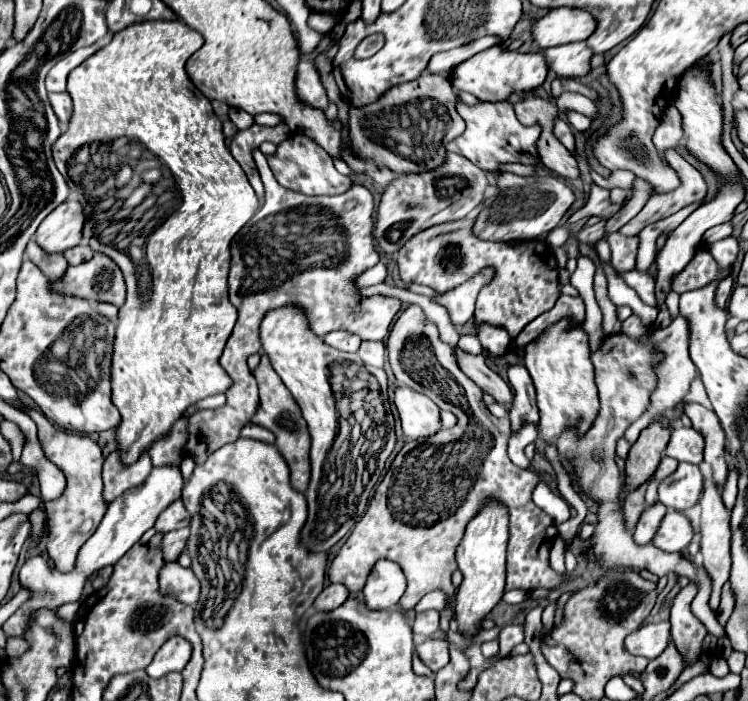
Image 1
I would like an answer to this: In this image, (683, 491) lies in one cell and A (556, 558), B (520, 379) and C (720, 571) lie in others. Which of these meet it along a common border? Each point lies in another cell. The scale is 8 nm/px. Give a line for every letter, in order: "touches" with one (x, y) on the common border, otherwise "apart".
A: apart
B: apart
C: touches (702, 492)

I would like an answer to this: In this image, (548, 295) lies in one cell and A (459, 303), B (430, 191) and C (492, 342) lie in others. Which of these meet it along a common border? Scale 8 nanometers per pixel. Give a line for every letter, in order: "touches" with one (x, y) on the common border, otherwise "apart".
A: touches (480, 290)
B: touches (428, 228)
C: touches (495, 325)

